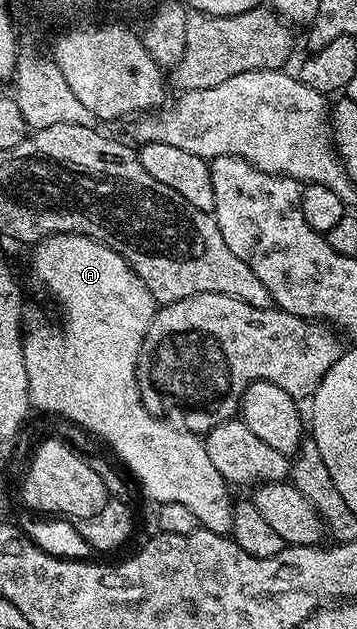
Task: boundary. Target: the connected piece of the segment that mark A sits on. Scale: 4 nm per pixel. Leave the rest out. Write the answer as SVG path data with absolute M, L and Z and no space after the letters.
M70 232L65 234L48 234L40 237L39 241L34 243L32 250L35 251L31 254L31 274L55 297L55 302L59 305L60 312L63 313L63 323L60 326L54 326L53 323L46 322L43 318L28 317L26 319L25 329L21 334L21 345L23 347L25 376L27 377L27 397L30 405L34 409L36 406L37 409L44 410L47 414L56 414L57 417L64 418L65 421L72 422L73 425L80 426L81 429L88 430L91 434L96 434L127 465L128 472L139 481L140 488L147 493L145 495L150 501L158 504L164 502L185 504L185 508L189 508L189 512L193 512L193 516L197 516L202 529L214 534L226 535L232 529L235 516L233 497L231 498L230 494L232 491L229 489L228 482L221 476L221 472L217 472L217 468L213 468L213 460L209 460L209 452L204 439L200 435L190 434L187 430L181 430L178 426L172 426L171 423L163 421L162 418L154 418L143 406L143 401L139 395L135 365L137 364L137 356L143 343L143 337L157 309L155 297L149 292L149 288L145 288L145 284L139 279L137 272L133 272L133 268L127 263L126 258L121 257L117 251L109 248L105 243L99 242L95 238L90 238L87 234L73 234Z

